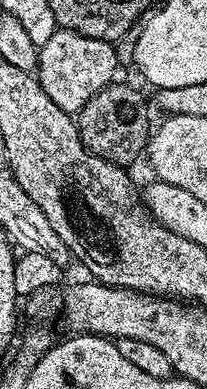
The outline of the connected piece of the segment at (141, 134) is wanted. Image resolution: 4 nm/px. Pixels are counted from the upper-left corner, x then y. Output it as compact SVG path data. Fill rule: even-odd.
M114 81L108 87L95 93L81 111L76 112L77 132L83 145L95 157L103 157L103 161L128 168L137 158L142 158L148 148L151 126L149 127L149 111L145 108L145 99L133 87L122 81Z

